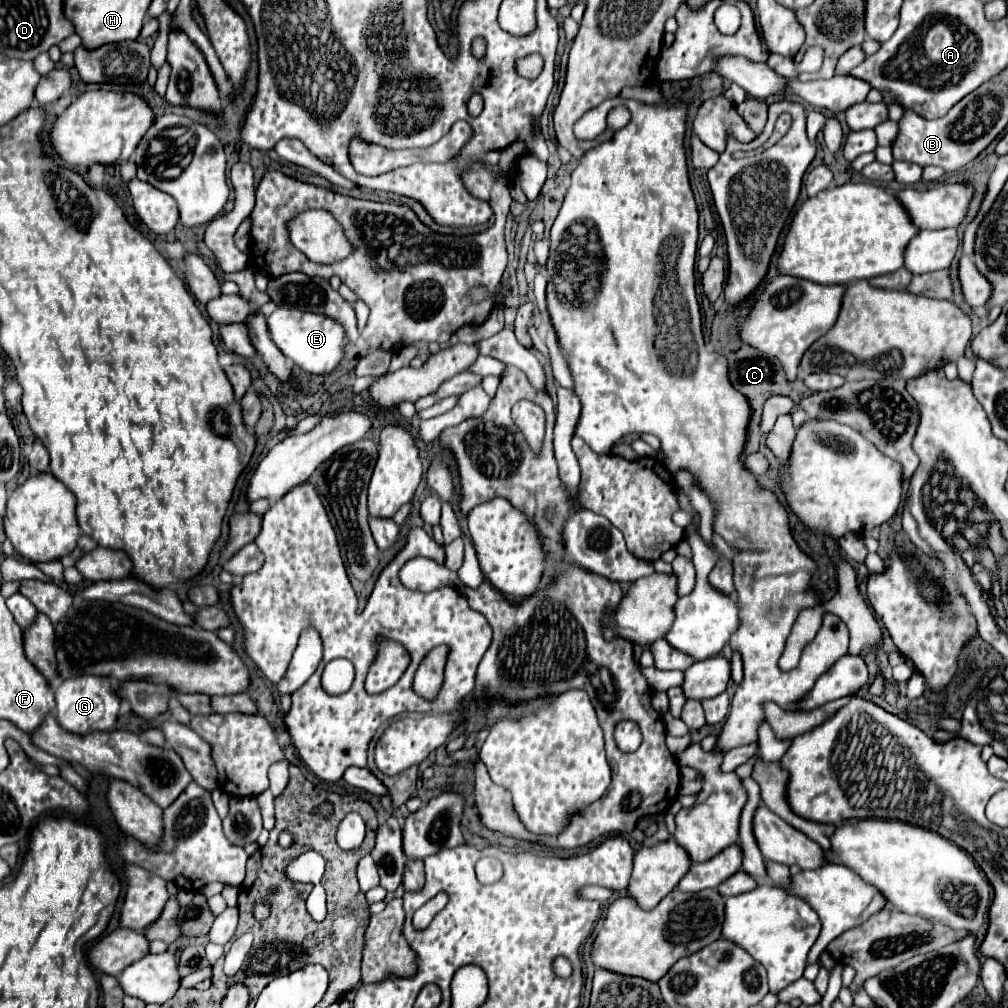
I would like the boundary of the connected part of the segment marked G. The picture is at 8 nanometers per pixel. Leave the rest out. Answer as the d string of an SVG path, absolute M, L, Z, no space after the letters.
M82 675L64 681L56 689L56 719L60 721L58 725L76 735L88 735L92 731L110 731L116 723L118 709L120 709L120 697L112 689L108 677Z

